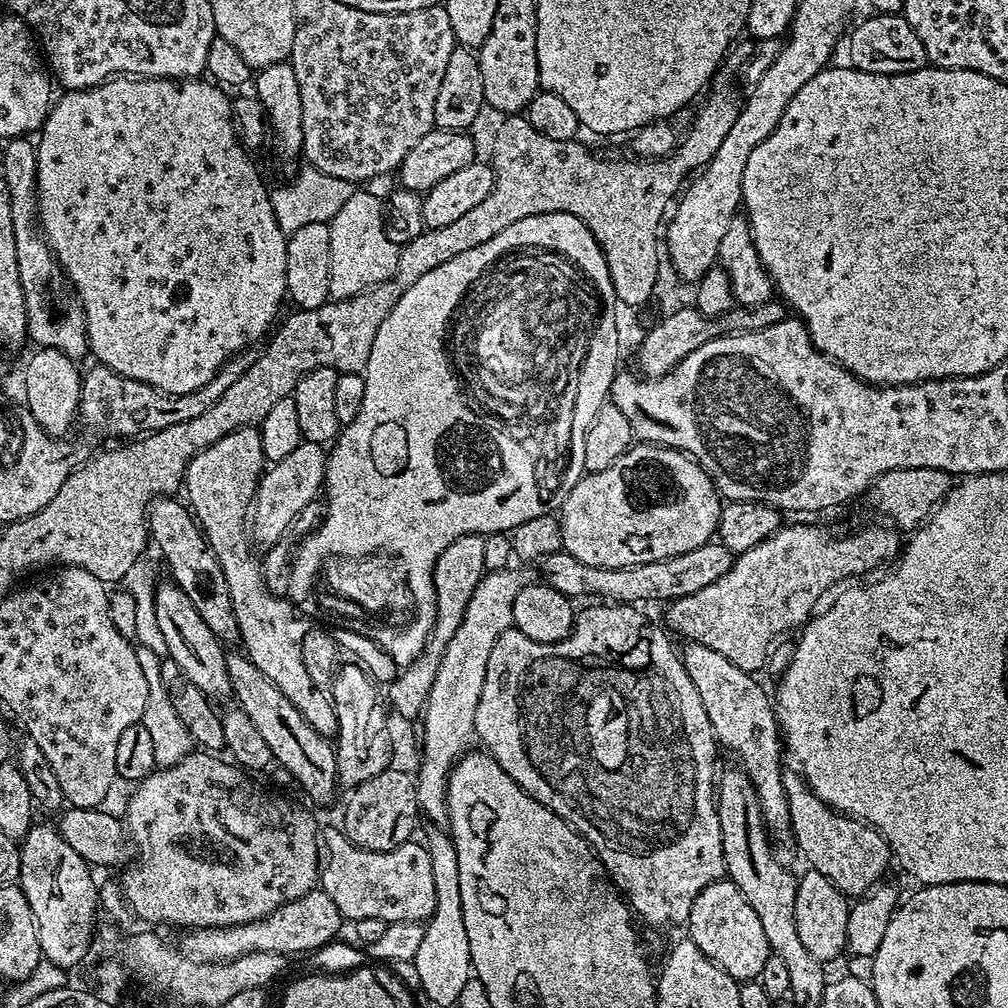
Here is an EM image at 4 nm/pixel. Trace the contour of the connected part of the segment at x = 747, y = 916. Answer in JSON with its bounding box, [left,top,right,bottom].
[686,878,770,982]

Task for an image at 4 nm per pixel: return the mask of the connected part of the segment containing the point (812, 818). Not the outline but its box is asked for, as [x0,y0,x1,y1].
[784,771,890,898]

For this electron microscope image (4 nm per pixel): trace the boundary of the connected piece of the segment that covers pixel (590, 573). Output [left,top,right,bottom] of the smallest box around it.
[538,542,733,606]

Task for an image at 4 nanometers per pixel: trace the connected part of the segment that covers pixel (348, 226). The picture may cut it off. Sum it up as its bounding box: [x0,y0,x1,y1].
[330,190,400,300]

